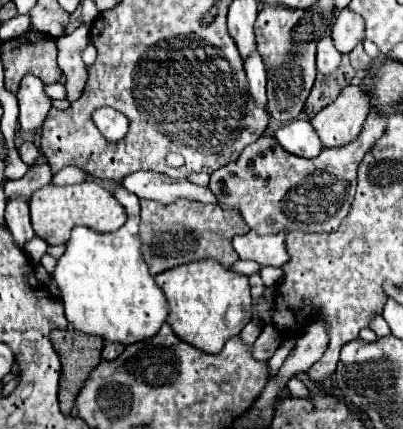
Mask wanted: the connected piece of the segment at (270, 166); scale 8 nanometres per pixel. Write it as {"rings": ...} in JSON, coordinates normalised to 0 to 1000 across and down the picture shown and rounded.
{"rings":[[[923,240],[923,254],[903,282],[903,296],[893,315],[834,347],[804,347],[794,366],[784,371],[749,371],[734,361],[720,361],[695,343],[695,333],[680,319],[645,319],[635,333],[615,338],[596,371],[586,380],[566,380],[551,394],[541,394],[521,417],[521,445],[536,455],[546,483],[576,483],[591,487],[615,520],[615,529],[635,543],[715,543],[730,534],[794,543],[794,538],[834,538],[834,529],[849,520],[849,510],[864,501],[878,450],[883,450],[883,394],[913,347],[953,315],[958,301],[958,268],[933,254],[933,240]]]}

